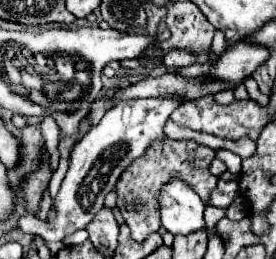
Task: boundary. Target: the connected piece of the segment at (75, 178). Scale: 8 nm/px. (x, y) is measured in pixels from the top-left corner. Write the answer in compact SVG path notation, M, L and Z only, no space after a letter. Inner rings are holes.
M178 97L170 99L132 99L132 101L120 101L102 117L98 125L94 125L84 139L72 149L70 155L70 167L62 181L62 187L54 199L56 219L52 223L40 223L36 215L20 217L18 225L24 233L40 235L46 243L62 241L66 235L84 229L94 215L102 209L104 197L114 189L114 183L118 181L122 169L130 165L136 157L140 157L146 147L164 137L164 123L168 121L170 113L182 103Z

